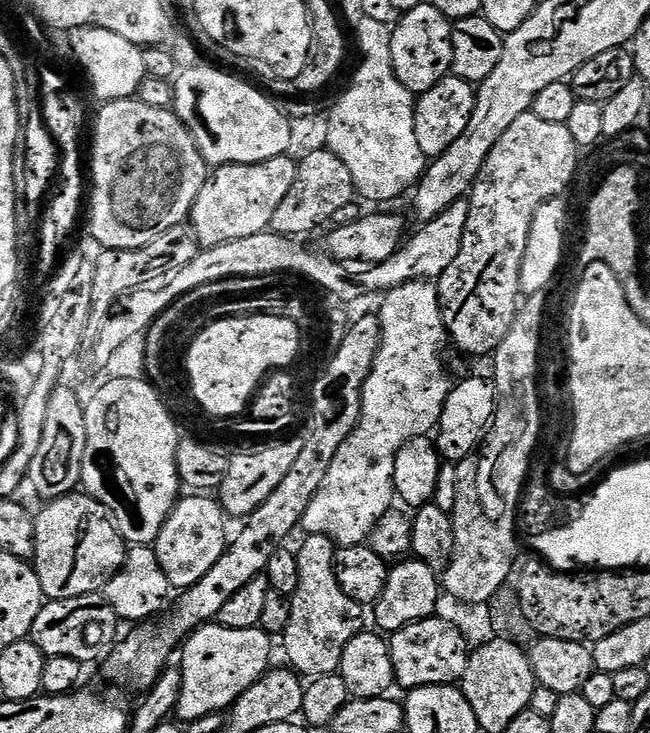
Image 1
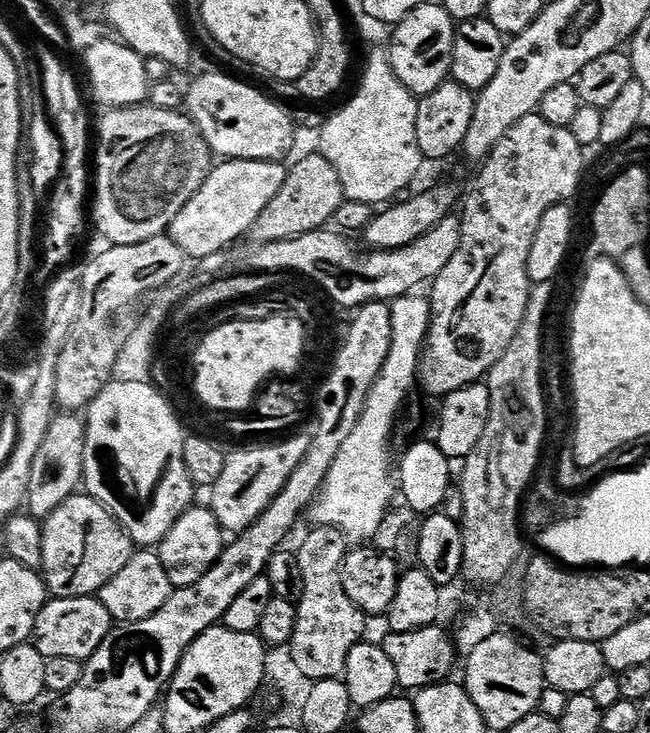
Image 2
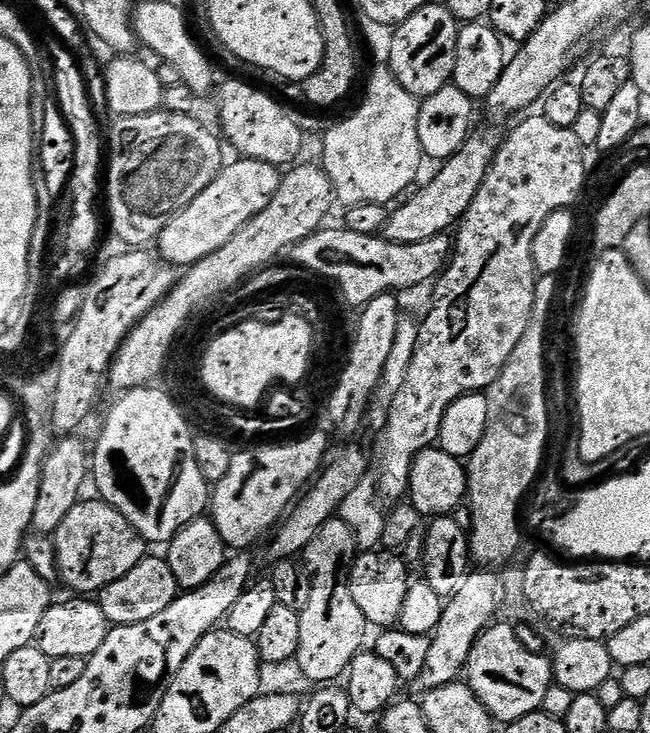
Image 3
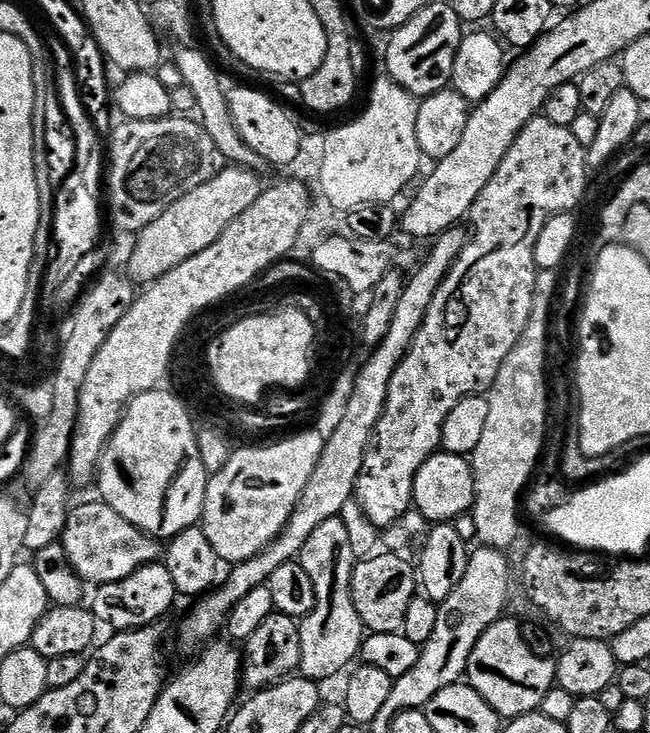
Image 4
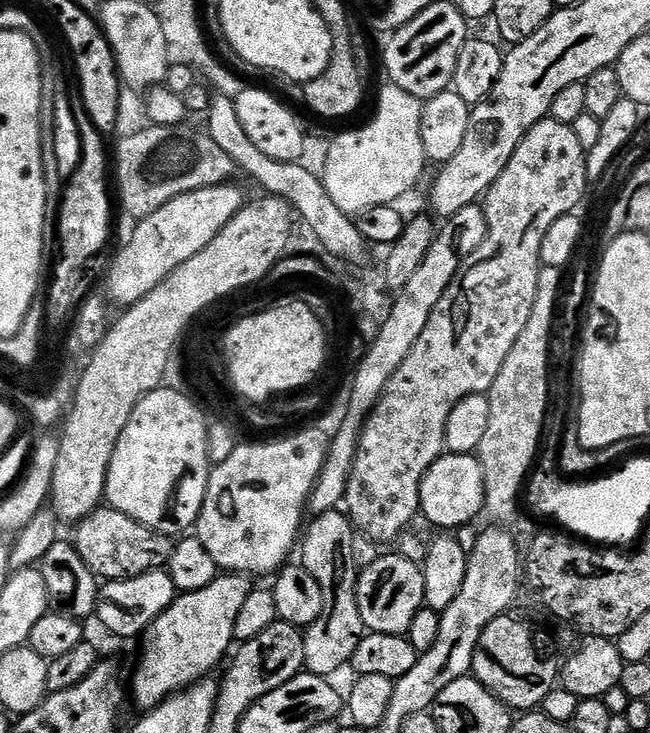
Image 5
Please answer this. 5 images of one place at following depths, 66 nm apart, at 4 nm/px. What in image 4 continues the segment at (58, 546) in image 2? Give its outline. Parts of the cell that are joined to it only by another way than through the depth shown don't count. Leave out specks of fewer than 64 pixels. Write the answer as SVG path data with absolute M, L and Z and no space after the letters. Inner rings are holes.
M106 503L80 504L71 509L64 527L62 543L68 563L80 579L92 586L118 582L130 578L140 568L157 563L162 556L162 544L155 536L149 536L138 526L126 522Z

